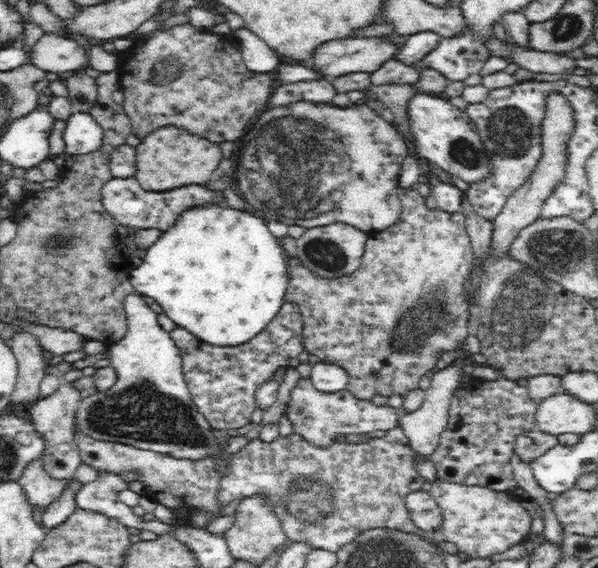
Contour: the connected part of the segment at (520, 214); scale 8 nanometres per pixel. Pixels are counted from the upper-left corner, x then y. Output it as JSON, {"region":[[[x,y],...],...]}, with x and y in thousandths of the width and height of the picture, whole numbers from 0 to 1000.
{"region":[[[916,162],[910,176],[910,208],[903,225],[903,259],[906,275],[900,280],[890,306],[880,320],[866,329],[844,356],[836,377],[824,387],[824,444],[836,451],[856,430],[861,415],[886,393],[905,382],[905,366],[910,354],[928,336],[928,331],[945,315],[946,294],[952,287],[948,250],[963,225],[960,192],[952,173],[935,162]]]}

